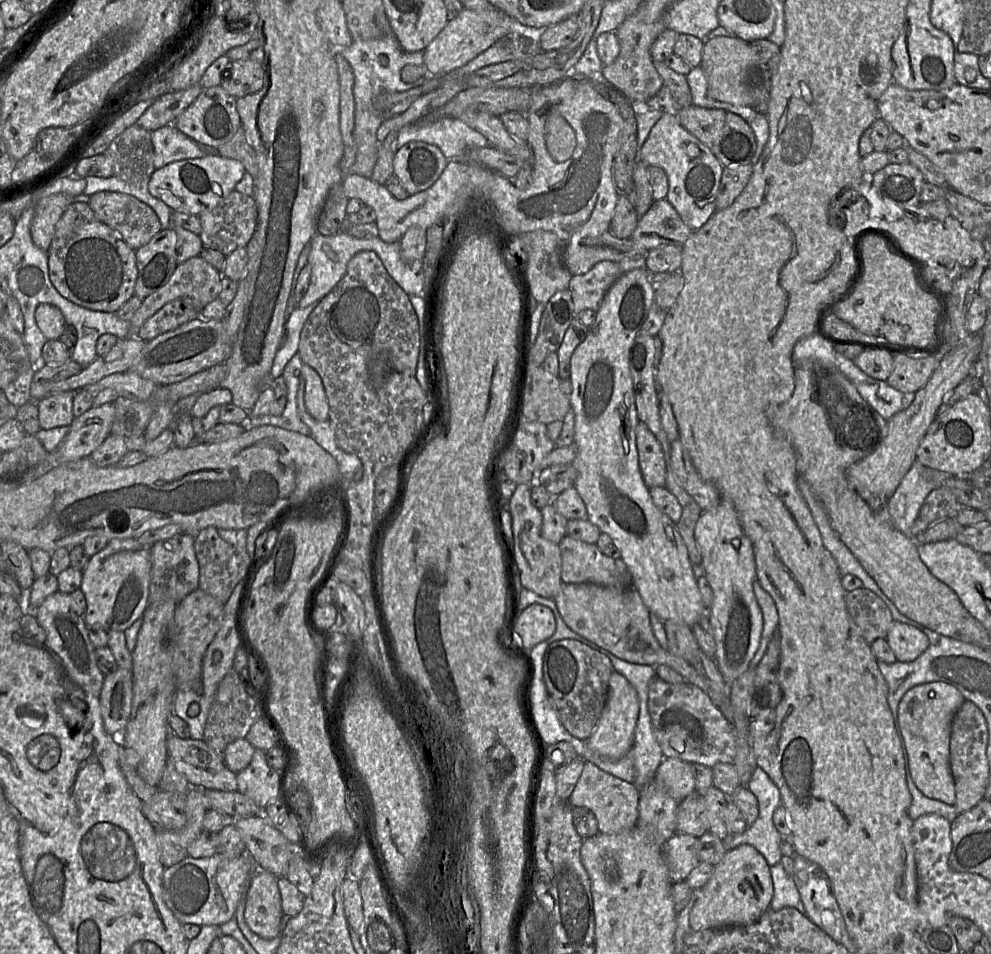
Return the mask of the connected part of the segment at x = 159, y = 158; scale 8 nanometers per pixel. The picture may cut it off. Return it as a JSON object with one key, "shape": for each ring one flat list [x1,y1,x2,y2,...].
{"shape":[[174,124,151,132,156,169,184,159,202,158,207,152,197,142,182,133]]}

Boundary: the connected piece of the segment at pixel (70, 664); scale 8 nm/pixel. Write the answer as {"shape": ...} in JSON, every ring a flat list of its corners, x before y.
{"shape":[[60,591,53,593,35,610,35,616,46,632,45,645,59,657,69,679,87,693,99,697,105,675,98,666,96,647,89,639,84,616,76,614,70,595]]}

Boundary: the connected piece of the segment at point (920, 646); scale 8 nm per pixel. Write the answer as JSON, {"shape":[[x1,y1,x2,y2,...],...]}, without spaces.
{"shape":[[897,621,892,622,885,639,900,662,914,661,929,646,929,639,925,633]]}

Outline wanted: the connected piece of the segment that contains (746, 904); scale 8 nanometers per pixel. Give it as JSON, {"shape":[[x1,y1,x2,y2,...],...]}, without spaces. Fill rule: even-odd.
{"shape":[[741,844,726,851,722,860,714,866,707,883,689,913,689,926,702,931,725,926,749,926,769,909,773,897,770,866,763,855,749,844]]}

